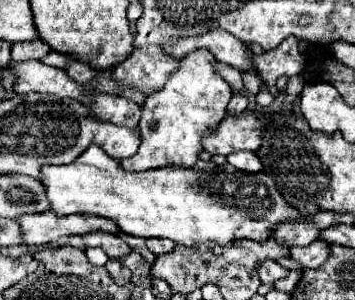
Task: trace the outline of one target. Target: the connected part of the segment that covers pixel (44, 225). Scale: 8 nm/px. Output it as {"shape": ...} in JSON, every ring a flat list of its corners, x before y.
{"shape":[[44,212,44,214,26,214,18,218,18,224,22,226,22,234,26,244,50,244,56,242,60,236,72,236,72,234,88,234,88,232,108,232,118,234,120,228,98,216,88,214,72,214,72,216,60,216,56,212]]}

